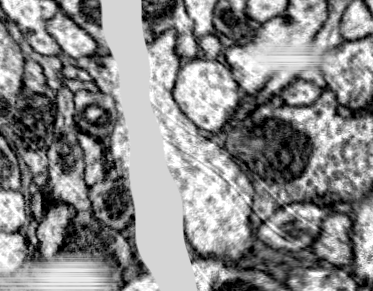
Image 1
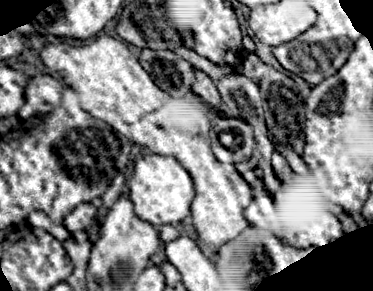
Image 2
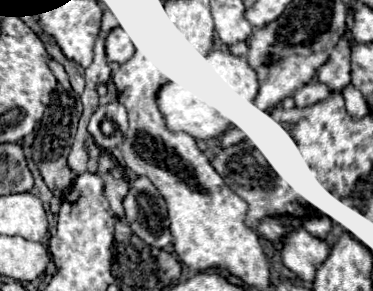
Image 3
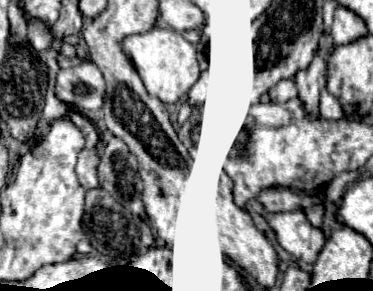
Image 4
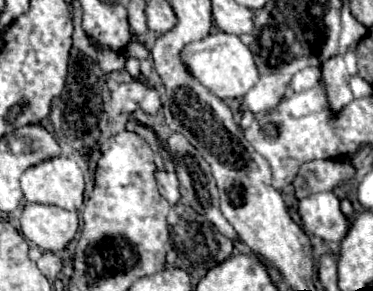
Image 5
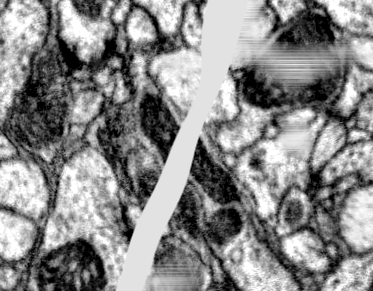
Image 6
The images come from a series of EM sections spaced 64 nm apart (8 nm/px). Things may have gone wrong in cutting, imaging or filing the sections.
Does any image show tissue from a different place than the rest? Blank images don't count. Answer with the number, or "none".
none

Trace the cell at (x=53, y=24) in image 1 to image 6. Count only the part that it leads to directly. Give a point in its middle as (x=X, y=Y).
(x=142, y=29)

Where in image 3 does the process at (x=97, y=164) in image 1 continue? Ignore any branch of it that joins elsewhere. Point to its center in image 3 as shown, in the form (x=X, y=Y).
(x=116, y=189)

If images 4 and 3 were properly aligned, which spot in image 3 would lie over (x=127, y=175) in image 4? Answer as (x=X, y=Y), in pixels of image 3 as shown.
(x=158, y=213)

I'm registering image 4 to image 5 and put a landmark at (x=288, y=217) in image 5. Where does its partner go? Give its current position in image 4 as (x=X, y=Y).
(x=254, y=232)

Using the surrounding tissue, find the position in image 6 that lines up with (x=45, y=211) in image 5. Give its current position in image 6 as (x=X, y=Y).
(x=11, y=219)

